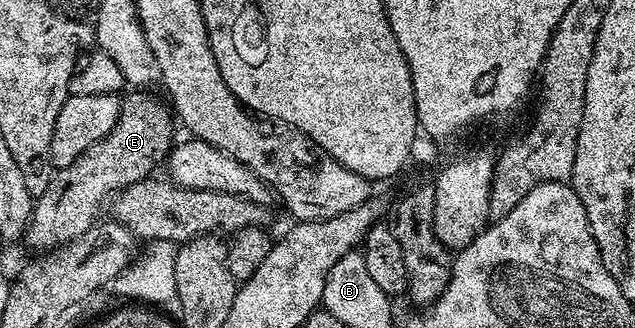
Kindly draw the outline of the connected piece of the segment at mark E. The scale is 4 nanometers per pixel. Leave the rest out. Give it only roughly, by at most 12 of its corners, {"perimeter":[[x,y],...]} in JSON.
{"perimeter":[[133,90],[111,134],[56,169],[23,237],[44,254],[150,179],[175,143],[166,101]]}

